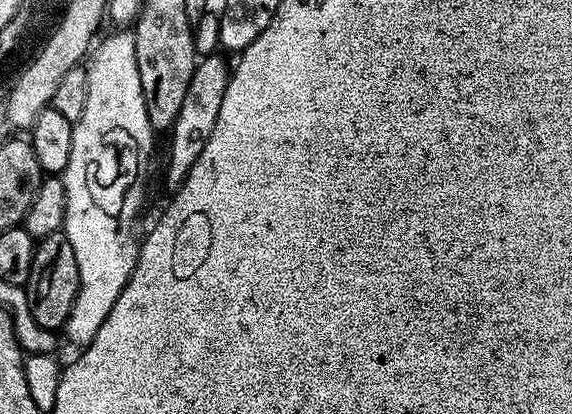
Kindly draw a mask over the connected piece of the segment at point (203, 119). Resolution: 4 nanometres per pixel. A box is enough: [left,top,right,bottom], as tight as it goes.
[164,53,230,192]

